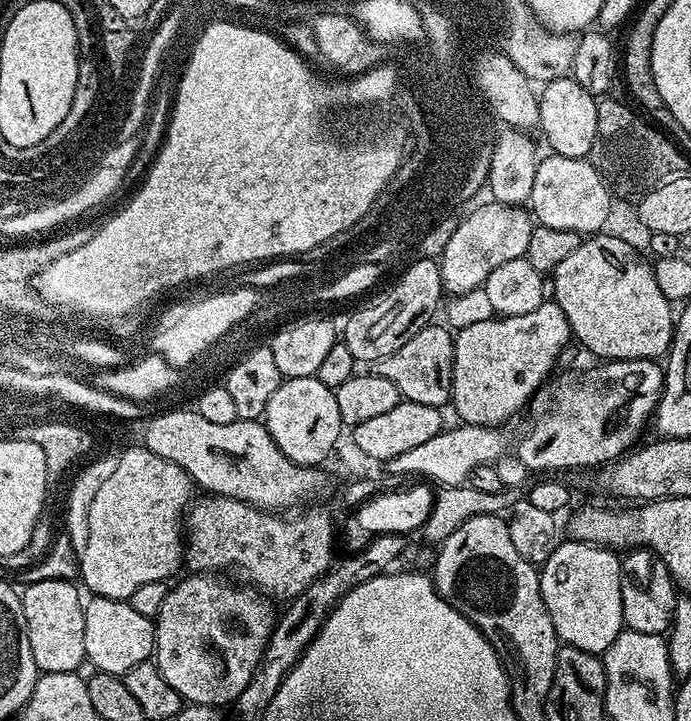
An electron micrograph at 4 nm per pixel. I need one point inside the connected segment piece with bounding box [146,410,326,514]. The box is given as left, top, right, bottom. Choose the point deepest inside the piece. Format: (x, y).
(240, 460)

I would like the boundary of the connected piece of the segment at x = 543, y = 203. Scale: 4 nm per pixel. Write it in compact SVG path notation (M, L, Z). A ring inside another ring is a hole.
M555 154L541 159L536 165L534 190L528 199L531 215L542 228L570 230L581 234L596 234L609 223L614 197L588 158L566 158Z

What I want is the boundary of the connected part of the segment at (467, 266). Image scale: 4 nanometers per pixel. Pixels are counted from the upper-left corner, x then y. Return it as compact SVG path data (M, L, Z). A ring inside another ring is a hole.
M493 202L490 207L475 213L468 223L462 224L456 235L449 236L442 245L444 253L438 256L438 263L445 293L453 297L466 295L483 286L498 266L523 257L530 246L533 227L533 217L520 206Z

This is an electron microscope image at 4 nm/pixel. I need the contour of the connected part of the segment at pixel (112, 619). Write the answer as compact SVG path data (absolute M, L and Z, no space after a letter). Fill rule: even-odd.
M89 595L84 600L84 621L84 655L87 663L92 663L96 672L108 672L111 676L123 677L124 673L153 655L156 647L153 621L138 614L138 610L134 610L134 606L130 606L127 600Z

